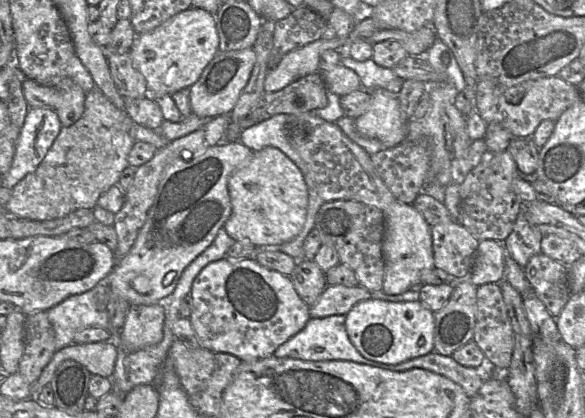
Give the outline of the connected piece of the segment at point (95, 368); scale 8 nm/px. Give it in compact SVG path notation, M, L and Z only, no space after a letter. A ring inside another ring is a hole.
M111 338L105 342L71 344L57 350L50 362L42 370L38 379L31 385L30 397L28 399L37 400L43 386L50 383L56 369L66 360L80 363L92 375L111 378L117 357L117 342L116 339Z

